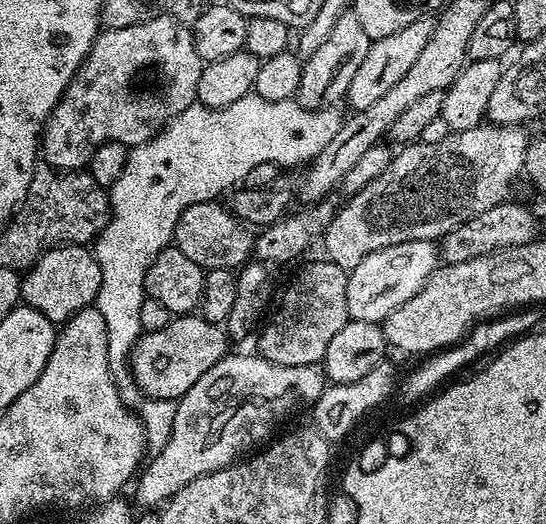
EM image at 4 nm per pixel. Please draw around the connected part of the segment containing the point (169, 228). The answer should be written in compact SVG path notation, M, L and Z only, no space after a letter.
M252 91L247 96L237 99L237 103L229 103L229 107L210 109L198 103L190 105L185 111L181 111L181 115L168 121L166 129L162 129L155 137L130 150L124 170L109 188L107 226L93 242L93 252L101 267L101 287L95 296L94 308L99 309L105 319L109 375L117 387L117 395L121 395L128 409L143 425L143 440L148 450L161 451L165 443L169 443L176 406L174 401L155 401L152 397L145 396L137 383L135 373L131 370L131 353L143 333L141 303L147 296L145 275L149 267L153 267L159 252L174 242L177 221L181 219L181 213L187 207L193 207L193 203L205 203L222 198L222 193L227 188L230 190L238 186L243 177L249 175L249 170L257 167L257 163L273 163L280 167L306 166L321 151L325 151L333 135L337 135L337 131L342 127L345 117L344 114L339 114L339 111L335 107L306 109L295 99L289 101L261 99Z

